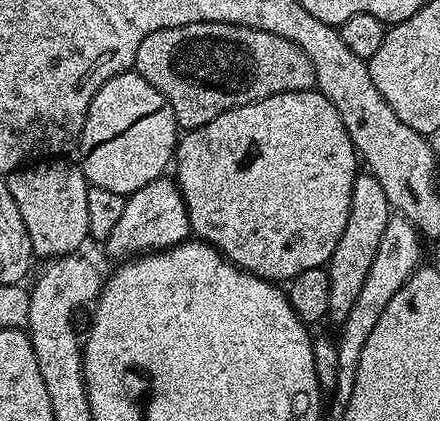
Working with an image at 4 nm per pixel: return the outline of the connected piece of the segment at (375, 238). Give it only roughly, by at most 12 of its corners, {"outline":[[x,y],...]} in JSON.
{"outline":[[355,178],[327,265],[330,321],[359,298],[390,215],[379,178]]}

